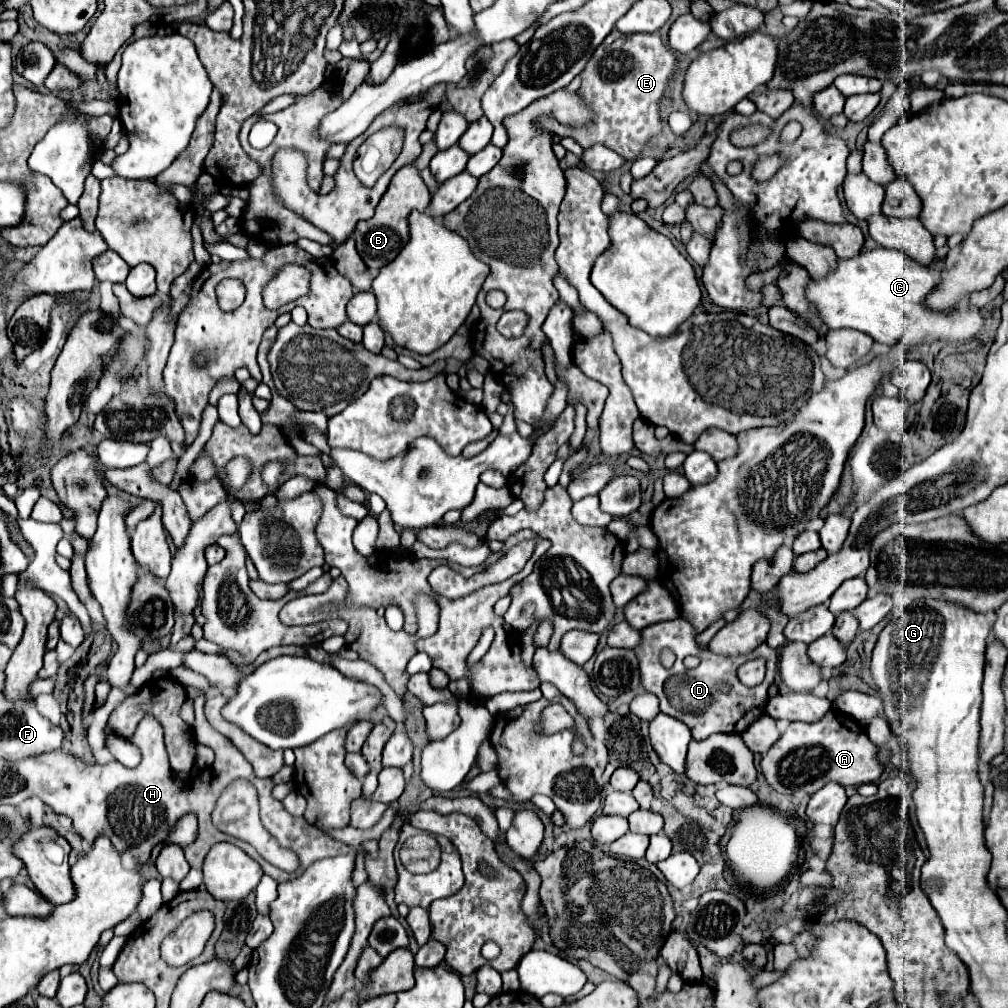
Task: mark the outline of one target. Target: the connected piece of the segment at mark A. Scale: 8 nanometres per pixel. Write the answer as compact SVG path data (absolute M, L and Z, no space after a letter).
M832 709L816 723L790 723L786 733L764 755L760 767L774 791L792 793L794 789L804 789L808 795L816 793L826 783L858 787L864 783L876 783L882 775L882 767L876 761L876 745L868 739L866 729L838 709Z

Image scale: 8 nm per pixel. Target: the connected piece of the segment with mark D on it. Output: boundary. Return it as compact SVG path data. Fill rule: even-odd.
M684 619L664 621L664 623L656 623L656 625L642 629L642 641L636 647L642 685L646 691L654 693L660 699L662 713L690 727L692 737L696 741L702 741L714 733L742 733L746 731L746 727L750 727L750 723L758 721L762 715L762 707L768 701L768 687L774 681L776 671L778 671L778 651L762 643L746 655L724 657L724 655L714 655L708 649L700 649L696 643L696 635L698 635L696 629ZM662 649L670 649L676 655L676 661L670 669L664 669L660 661ZM686 655L698 655L700 665L696 669L686 669L682 663ZM752 655L766 657L766 677L756 687L744 687L736 677L736 669L744 661L752 659ZM720 685L728 685L730 689L720 691Z

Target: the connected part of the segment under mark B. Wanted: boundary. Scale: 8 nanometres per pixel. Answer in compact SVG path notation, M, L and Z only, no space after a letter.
M406 165L402 167L394 179L388 185L388 191L384 193L382 201L376 207L376 215L368 221L362 221L356 225L354 229L354 239L356 239L356 249L358 255L362 257L362 261L368 265L368 269L378 271L384 265L388 265L390 261L396 259L396 255L406 247L408 239L410 239L410 231L408 231L408 215L418 209L424 211L430 205L430 191L424 185L420 171L414 165Z

